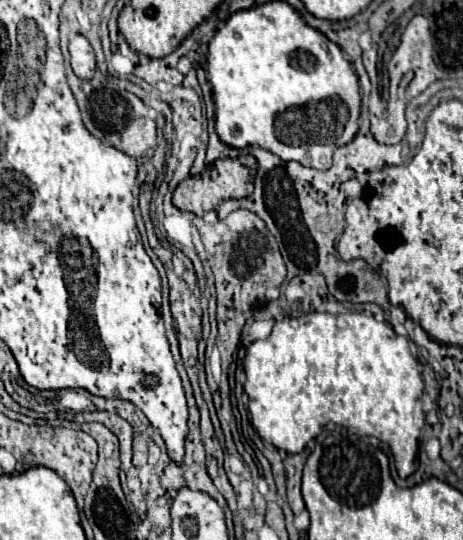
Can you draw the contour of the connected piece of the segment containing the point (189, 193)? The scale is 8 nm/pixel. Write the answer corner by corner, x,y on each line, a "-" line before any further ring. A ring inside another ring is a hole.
224,157
224,159
216,159
212,165
208,165
204,173
184,179
176,187
172,203
180,211
192,211
196,215
202,215
206,211
216,209
216,205
220,201
224,201
224,199
242,199
242,197
248,197
252,193
252,189
254,189
254,173
252,173
252,169
242,165
240,159

